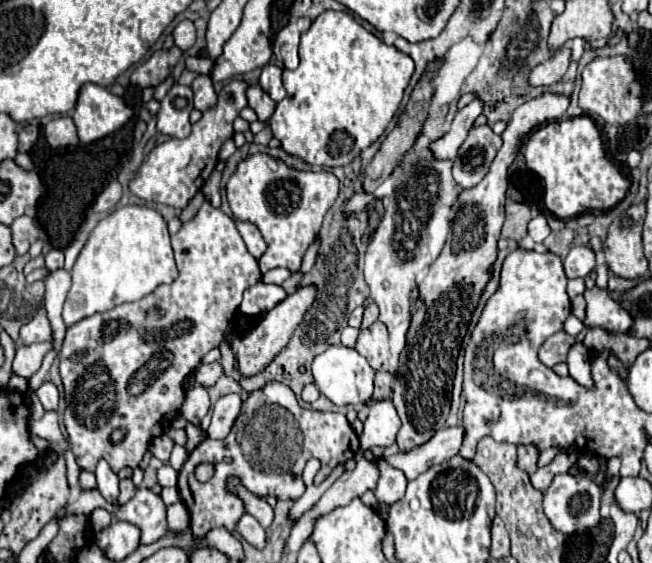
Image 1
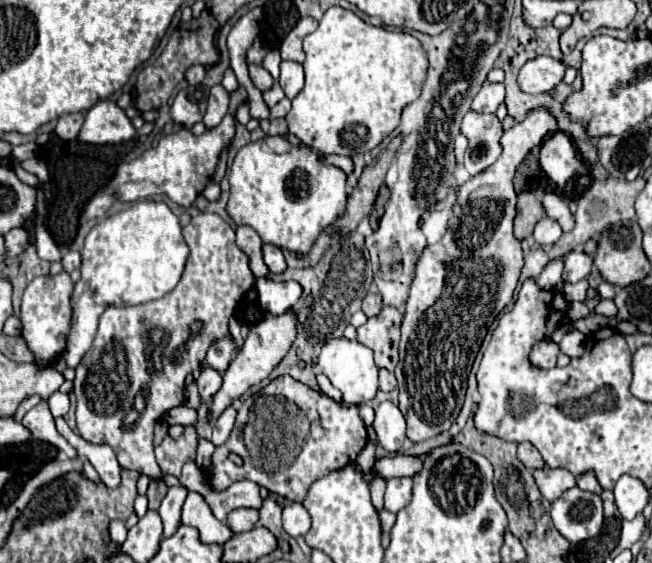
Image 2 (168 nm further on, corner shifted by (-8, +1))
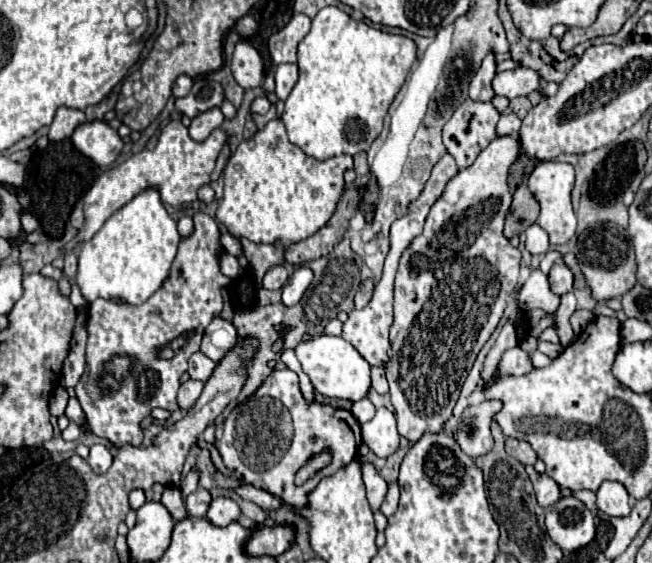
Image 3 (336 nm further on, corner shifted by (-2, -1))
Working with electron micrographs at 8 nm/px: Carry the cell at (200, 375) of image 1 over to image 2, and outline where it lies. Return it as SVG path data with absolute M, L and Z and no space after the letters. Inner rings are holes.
M225 336L225 338L219 338L217 342L213 342L213 346L207 350L205 362L223 374L227 370L229 362L233 360L233 354L235 354L235 342L231 336Z

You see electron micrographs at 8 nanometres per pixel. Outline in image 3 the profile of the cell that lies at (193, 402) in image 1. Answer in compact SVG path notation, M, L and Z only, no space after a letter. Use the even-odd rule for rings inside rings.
M195 352L191 358L189 358L189 376L193 380L201 380L201 382L207 382L209 376L213 374L215 370L215 362L209 360L207 356L203 356L201 352Z

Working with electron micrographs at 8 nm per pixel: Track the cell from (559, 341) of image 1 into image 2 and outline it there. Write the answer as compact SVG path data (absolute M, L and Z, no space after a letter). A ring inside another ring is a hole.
M551 340L537 342L529 352L529 362L537 368L553 368L559 356L559 346Z

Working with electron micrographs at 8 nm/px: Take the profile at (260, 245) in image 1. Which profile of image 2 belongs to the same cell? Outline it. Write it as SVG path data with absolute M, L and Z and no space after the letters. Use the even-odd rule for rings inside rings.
M263 244L263 258L265 258L265 264L271 270L271 274L283 274L285 272L287 262L285 262L285 258L277 246Z

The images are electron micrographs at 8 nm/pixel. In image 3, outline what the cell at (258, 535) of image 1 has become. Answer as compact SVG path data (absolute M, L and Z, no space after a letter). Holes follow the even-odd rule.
M213 498L211 508L207 512L207 520L215 526L227 526L231 522L241 520L241 508L229 498Z

